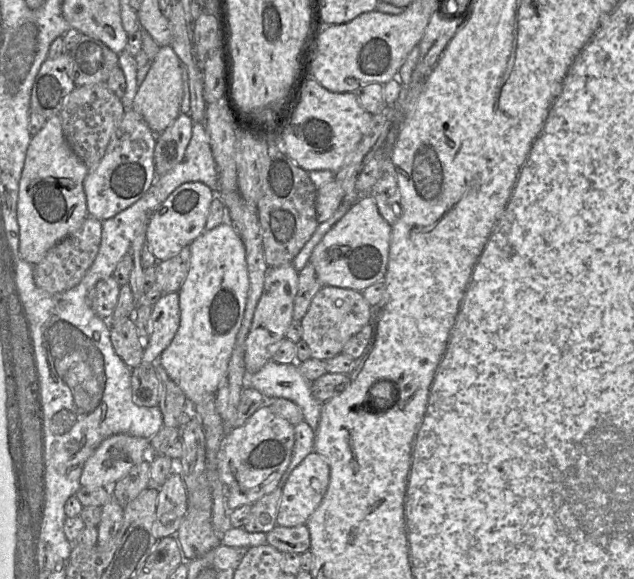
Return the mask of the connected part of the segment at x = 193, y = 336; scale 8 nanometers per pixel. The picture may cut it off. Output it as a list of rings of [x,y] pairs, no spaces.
[[[222,223],[204,231],[191,245],[190,267],[179,293],[180,326],[171,344],[158,362],[184,392],[190,406],[205,396],[216,394],[228,370],[228,365],[241,328],[250,291],[246,249],[242,238],[231,223]]]

